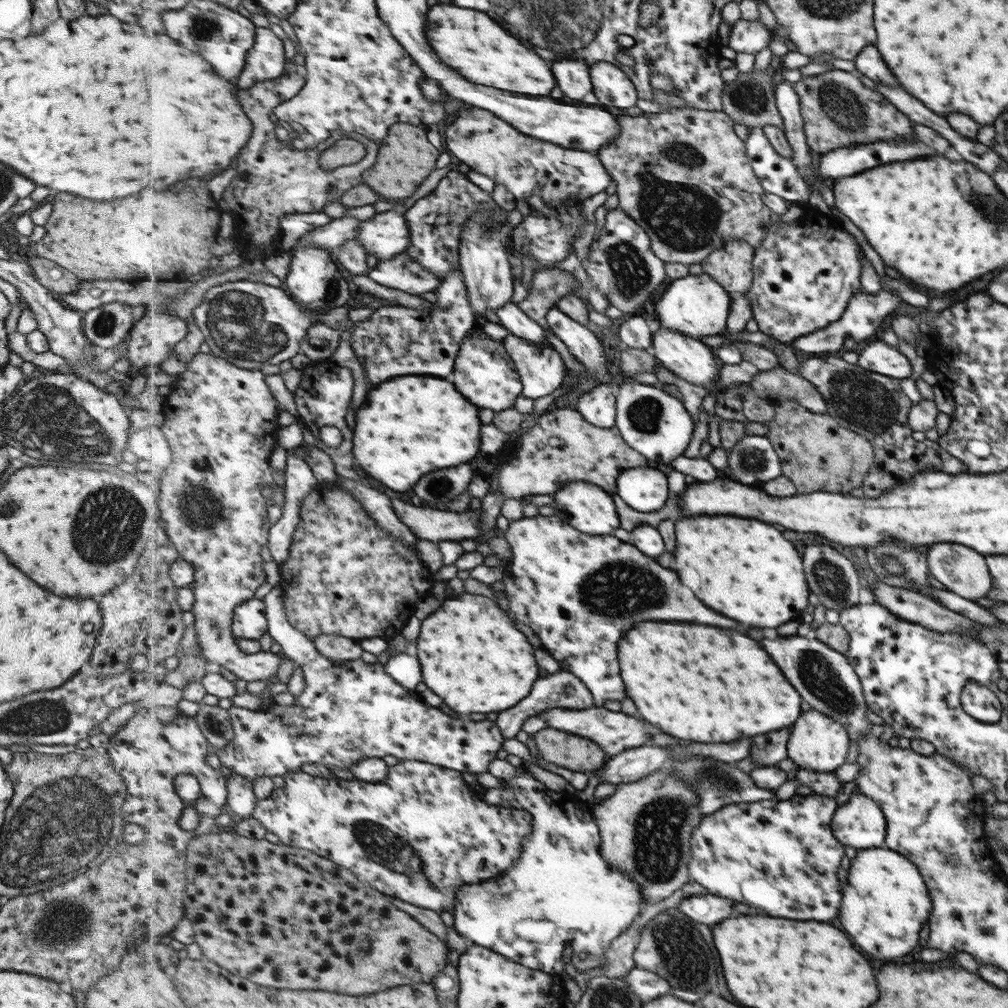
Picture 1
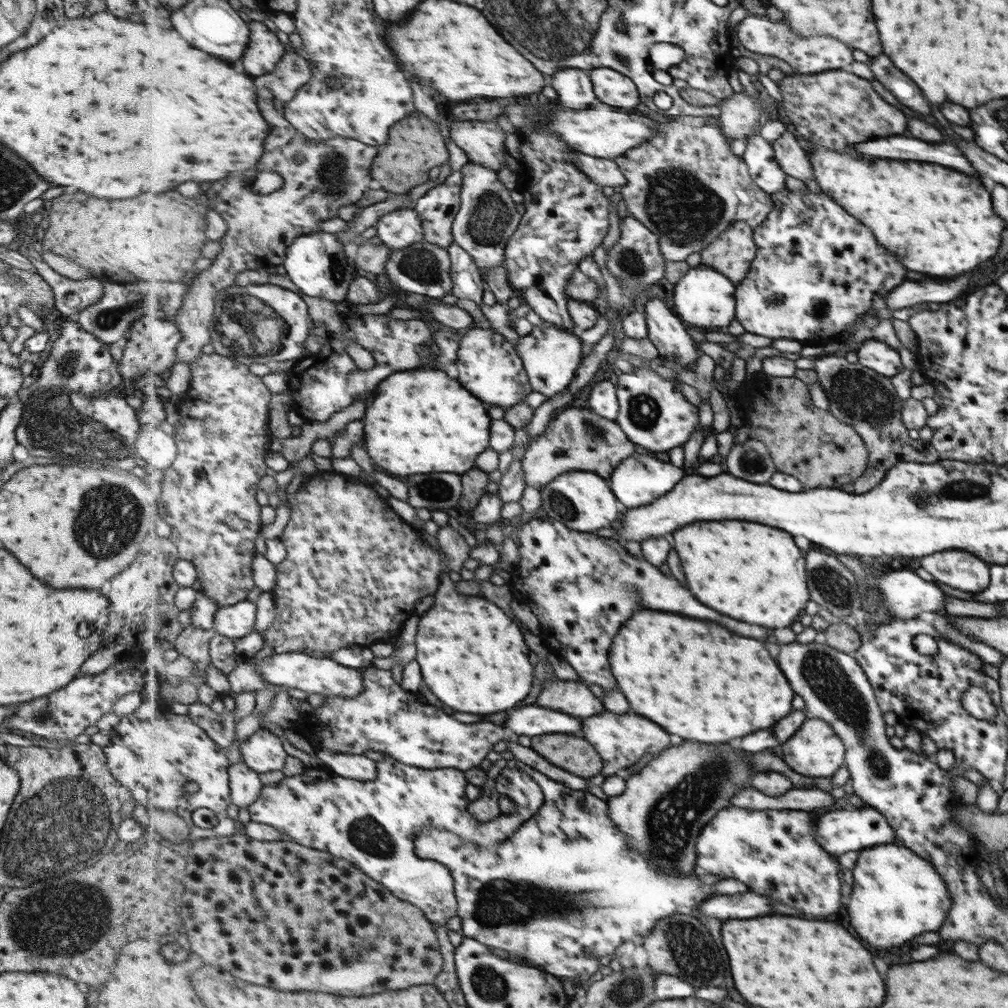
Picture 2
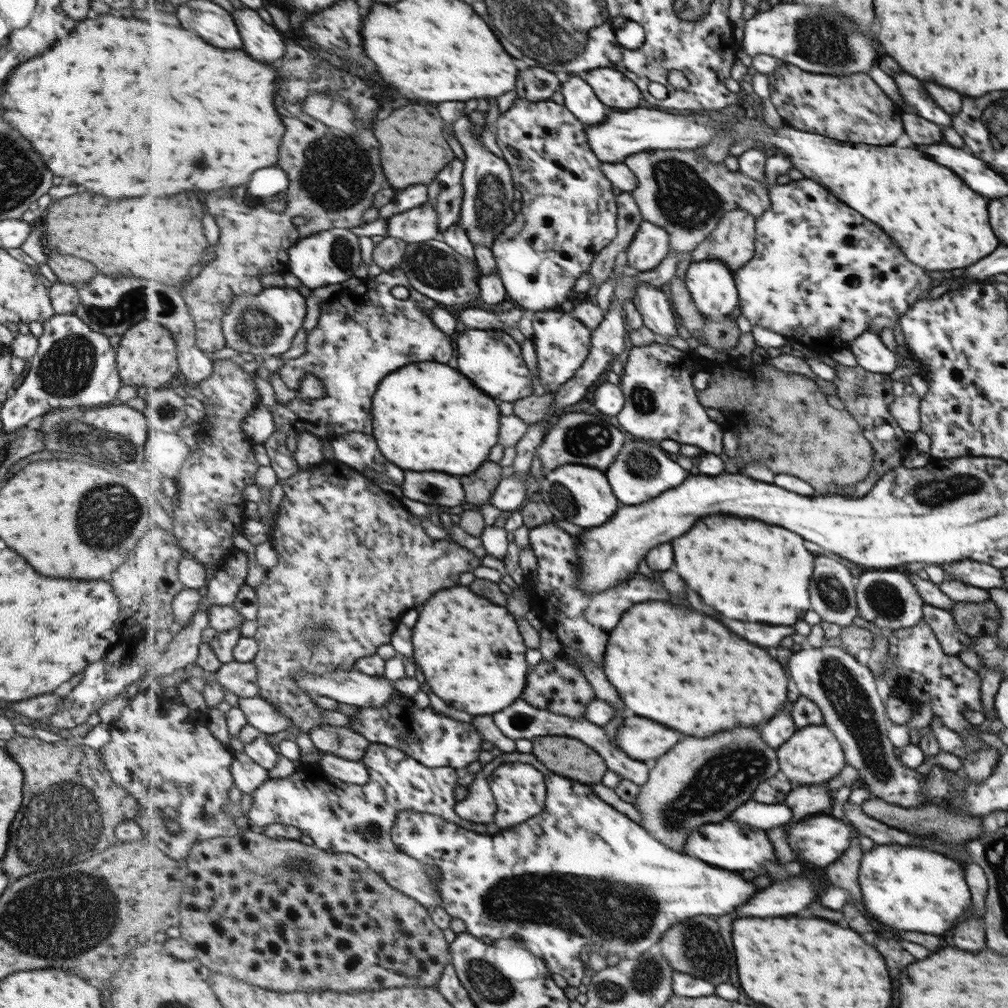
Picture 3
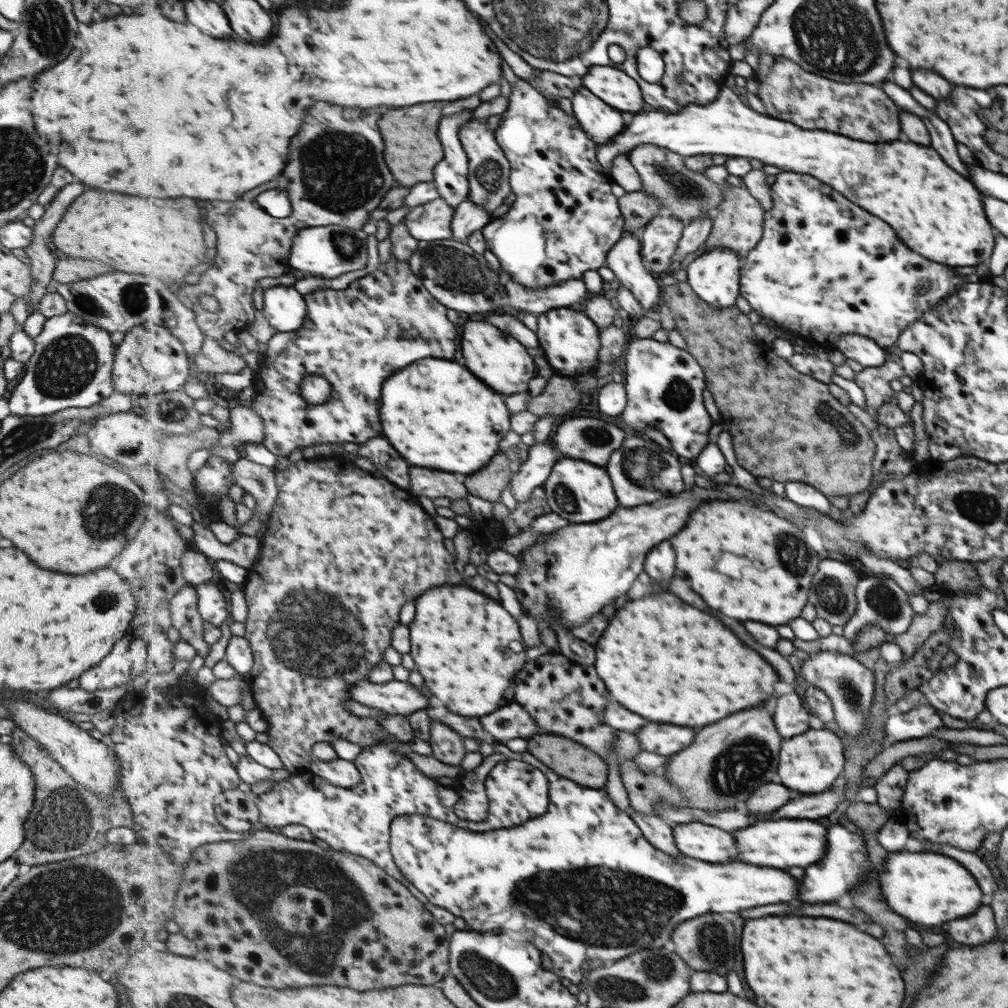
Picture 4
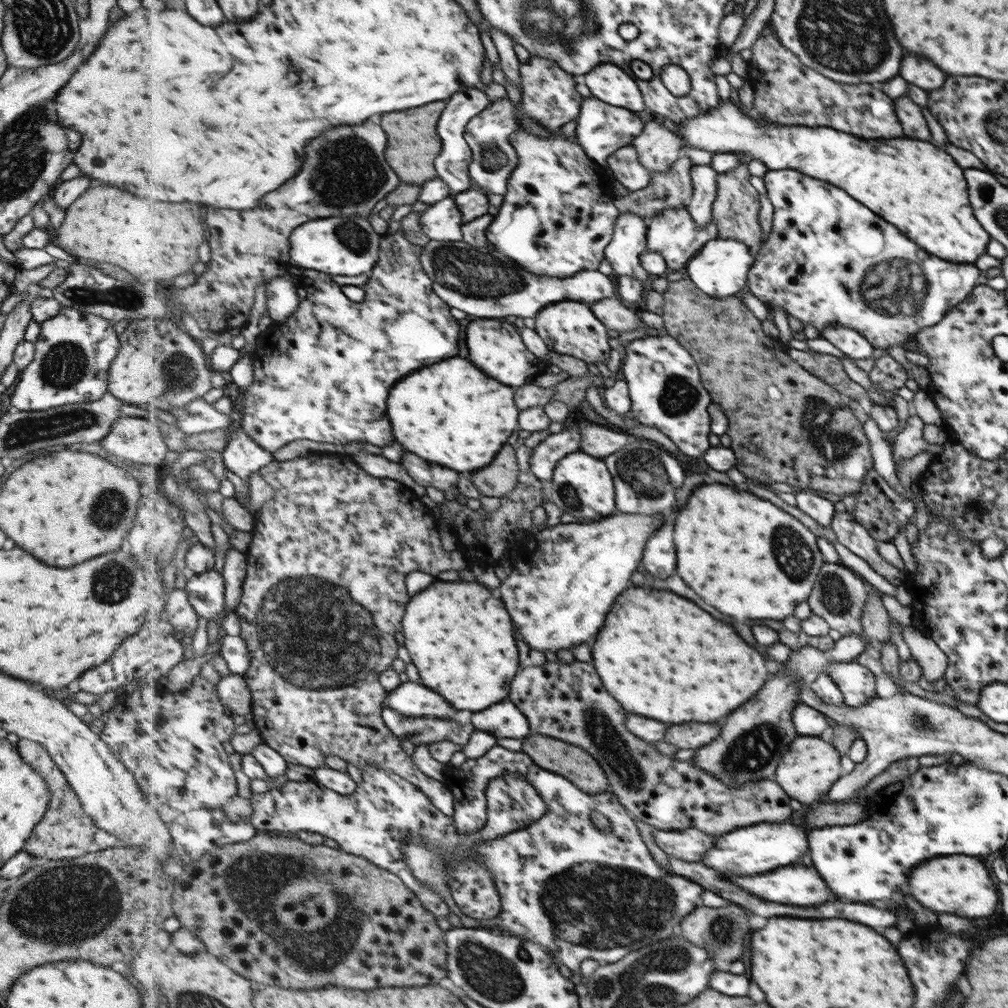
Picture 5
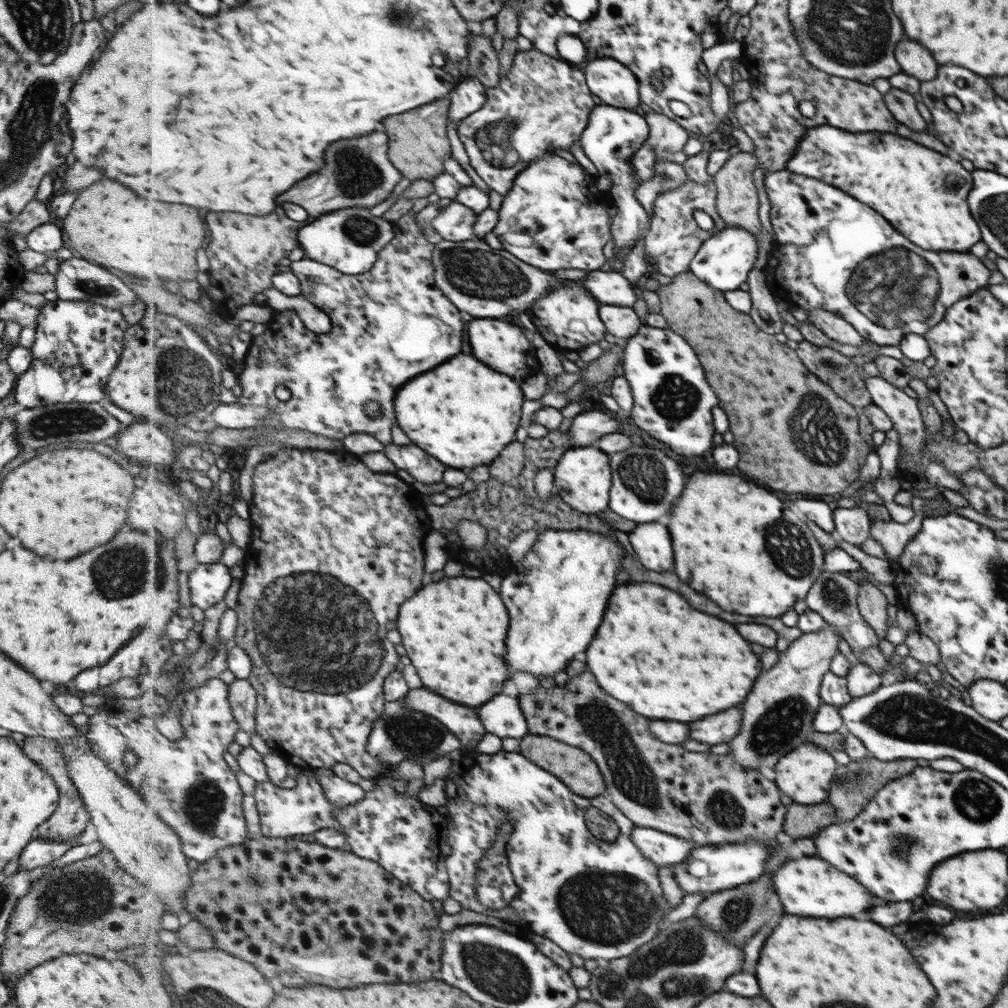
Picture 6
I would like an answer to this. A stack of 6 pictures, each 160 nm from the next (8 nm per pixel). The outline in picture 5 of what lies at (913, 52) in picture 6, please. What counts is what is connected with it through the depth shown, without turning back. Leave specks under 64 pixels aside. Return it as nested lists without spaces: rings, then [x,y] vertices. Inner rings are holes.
[[[915,54],[903,56],[903,72],[899,72],[899,74],[909,84],[915,84],[923,90],[933,90],[933,88],[941,86],[943,78],[945,78],[945,74],[937,66],[933,66],[923,56],[915,56]]]

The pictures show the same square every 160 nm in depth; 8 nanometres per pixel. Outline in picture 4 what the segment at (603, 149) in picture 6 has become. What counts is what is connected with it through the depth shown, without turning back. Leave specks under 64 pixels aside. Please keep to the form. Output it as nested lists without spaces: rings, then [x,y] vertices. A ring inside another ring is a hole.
[[[579,87],[571,102],[573,116],[598,146],[609,144],[625,131],[625,118],[621,111],[595,96],[587,87]],[[625,231],[607,255],[605,265],[619,278],[623,287],[633,292],[647,315],[655,314],[661,288],[644,263],[640,233]]]

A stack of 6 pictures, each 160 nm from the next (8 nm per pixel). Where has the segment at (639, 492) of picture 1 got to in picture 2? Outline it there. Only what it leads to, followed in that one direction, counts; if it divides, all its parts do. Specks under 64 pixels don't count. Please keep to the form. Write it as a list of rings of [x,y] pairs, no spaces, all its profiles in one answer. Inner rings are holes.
[[[637,452],[635,456],[622,460],[611,475],[611,488],[615,488],[615,496],[625,504],[629,502],[627,508],[637,508],[641,504],[649,504],[657,500],[659,496],[671,492],[683,478],[685,472],[683,466],[673,466],[667,462],[661,462],[659,458],[651,454],[641,454]],[[649,482],[649,496],[635,496],[633,492],[643,490],[643,486]]]

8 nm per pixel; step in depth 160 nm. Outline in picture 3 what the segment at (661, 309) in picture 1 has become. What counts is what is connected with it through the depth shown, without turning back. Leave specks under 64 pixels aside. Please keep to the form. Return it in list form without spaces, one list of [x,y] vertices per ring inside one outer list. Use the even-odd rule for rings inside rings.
[[[719,259],[690,263],[685,278],[687,288],[706,317],[719,319],[740,306],[734,271]]]

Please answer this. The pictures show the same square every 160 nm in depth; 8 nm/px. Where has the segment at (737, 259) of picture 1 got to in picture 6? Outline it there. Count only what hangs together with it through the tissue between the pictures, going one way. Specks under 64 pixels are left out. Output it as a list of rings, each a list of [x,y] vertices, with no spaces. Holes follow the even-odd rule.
[[[738,152],[730,156],[727,164],[713,176],[713,179],[718,188],[718,211],[728,226],[747,229],[760,237],[765,231],[759,220],[759,194],[753,182],[753,172],[757,170],[758,164],[758,157],[755,154]]]

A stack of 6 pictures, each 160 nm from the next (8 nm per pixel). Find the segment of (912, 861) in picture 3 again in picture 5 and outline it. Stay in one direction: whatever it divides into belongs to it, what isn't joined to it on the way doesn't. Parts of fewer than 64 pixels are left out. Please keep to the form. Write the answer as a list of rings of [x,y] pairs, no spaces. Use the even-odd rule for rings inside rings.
[[[939,856],[939,860],[927,860],[927,864],[915,868],[907,880],[913,898],[937,914],[947,912],[965,918],[981,918],[989,916],[997,904],[997,890],[989,878],[987,866],[975,856]]]

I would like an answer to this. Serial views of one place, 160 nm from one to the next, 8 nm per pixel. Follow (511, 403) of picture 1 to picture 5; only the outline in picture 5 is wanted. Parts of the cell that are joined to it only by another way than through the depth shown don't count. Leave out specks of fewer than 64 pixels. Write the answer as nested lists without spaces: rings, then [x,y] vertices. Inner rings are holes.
[[[501,319],[475,320],[467,328],[467,344],[471,352],[471,360],[483,368],[489,376],[503,380],[503,384],[513,388],[522,387],[532,382],[538,375],[548,372],[548,363],[540,359],[527,348],[519,330]]]

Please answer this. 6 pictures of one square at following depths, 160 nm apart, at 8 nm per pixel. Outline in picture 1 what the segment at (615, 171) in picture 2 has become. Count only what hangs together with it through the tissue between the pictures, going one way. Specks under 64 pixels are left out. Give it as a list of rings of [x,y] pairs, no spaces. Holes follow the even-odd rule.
[[[455,108],[455,110],[457,110],[457,120],[455,120],[455,124],[447,124],[449,128],[445,132],[447,146],[449,146],[447,151],[461,168],[472,169],[488,176],[495,184],[504,184],[507,192],[514,196],[514,200],[525,202],[533,196],[533,192],[539,190],[538,193],[545,205],[554,208],[563,199],[580,198],[585,200],[599,194],[599,192],[605,192],[613,184],[614,178],[608,168],[599,157],[597,158],[591,152],[563,148],[561,144],[531,138],[531,136],[519,132],[517,128],[513,128],[505,120],[501,120],[501,118],[491,114],[489,110],[483,110],[483,108],[463,108],[463,110]]]

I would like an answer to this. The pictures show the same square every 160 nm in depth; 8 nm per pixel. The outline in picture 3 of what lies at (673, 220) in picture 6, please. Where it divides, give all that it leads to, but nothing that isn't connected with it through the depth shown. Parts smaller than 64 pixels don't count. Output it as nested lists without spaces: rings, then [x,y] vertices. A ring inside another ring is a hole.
[[[647,220],[640,224],[635,240],[627,250],[626,270],[647,272],[658,267],[671,253],[670,232],[661,225]]]

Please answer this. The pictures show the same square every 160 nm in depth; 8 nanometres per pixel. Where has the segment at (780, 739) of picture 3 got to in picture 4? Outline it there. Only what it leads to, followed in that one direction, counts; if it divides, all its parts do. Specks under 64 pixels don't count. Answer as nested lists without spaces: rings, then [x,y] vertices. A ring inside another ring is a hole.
[[[799,694],[781,695],[774,708],[775,724],[784,739],[799,736],[811,729],[811,713]]]

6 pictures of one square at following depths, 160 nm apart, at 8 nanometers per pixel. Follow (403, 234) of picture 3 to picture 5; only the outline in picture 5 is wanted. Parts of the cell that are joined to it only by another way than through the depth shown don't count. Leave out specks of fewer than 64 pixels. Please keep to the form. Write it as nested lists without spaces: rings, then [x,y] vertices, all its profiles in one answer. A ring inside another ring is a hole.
[[[454,197],[445,198],[422,213],[423,230],[433,241],[463,241],[464,216]]]

